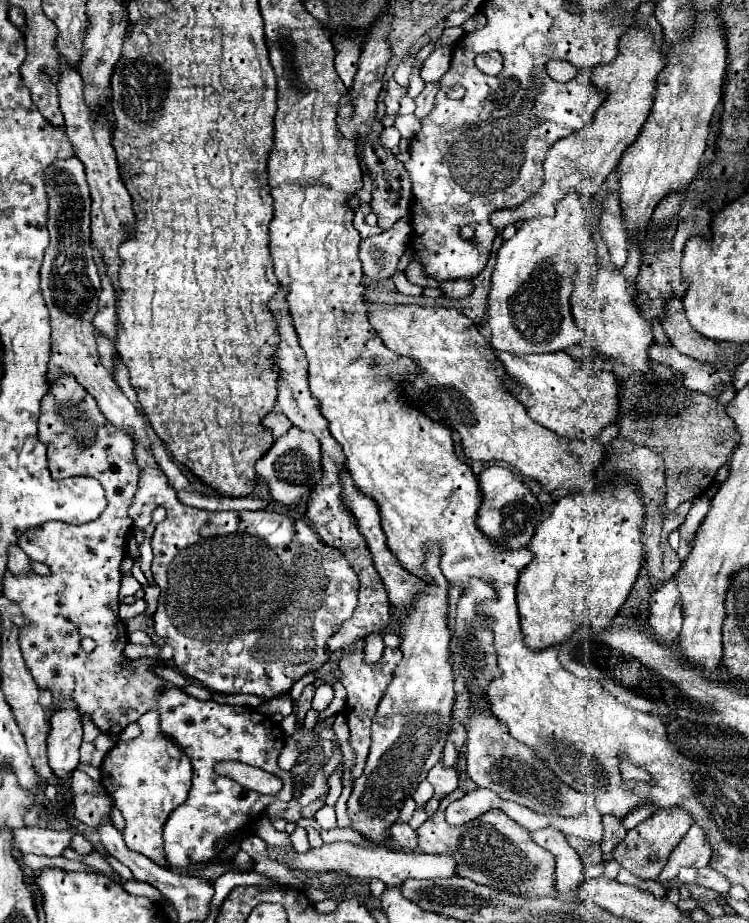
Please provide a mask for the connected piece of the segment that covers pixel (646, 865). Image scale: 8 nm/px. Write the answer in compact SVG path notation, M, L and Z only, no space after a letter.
M682 808L660 810L652 818L644 820L642 824L638 824L632 830L628 830L626 838L614 848L614 860L642 880L656 880L658 874L662 872L670 852L680 844L680 840L684 838L684 834L688 832L688 828L692 824L694 824L692 814L684 812Z

